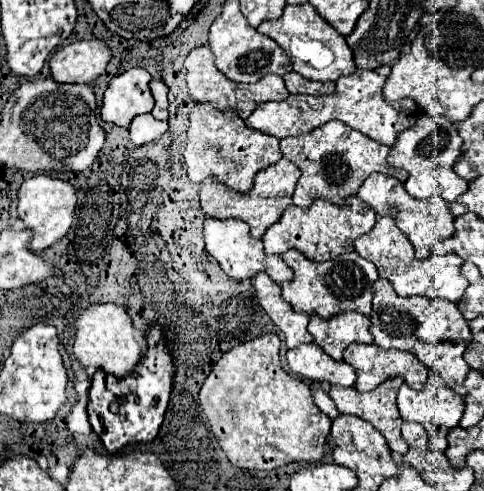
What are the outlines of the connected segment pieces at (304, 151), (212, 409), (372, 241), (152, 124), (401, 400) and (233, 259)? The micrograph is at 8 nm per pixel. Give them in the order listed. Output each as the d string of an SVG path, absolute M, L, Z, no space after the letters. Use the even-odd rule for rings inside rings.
M331 120L319 130L309 132L307 136L283 138L279 140L279 146L281 146L281 154L293 164L297 164L301 170L301 178L293 192L293 204L299 208L309 208L319 198L329 200L331 204L337 206L345 206L347 198L355 196L359 192L359 186L373 172L393 176L401 182L407 180L407 172L391 168L387 164L387 154L389 154L387 146L363 136L361 132L349 128L339 120Z
M277 334L259 336L251 342L235 346L231 352L225 352L221 360L213 366L211 374L207 376L199 392L199 400L221 448L225 450L229 462L237 468L269 472L289 462L319 464L323 460L325 440L331 430L331 420L315 406L311 388L303 380L293 378L281 368Z
M383 216L377 224L363 236L355 240L355 252L371 260L377 266L381 278L387 278L399 296L427 296L427 298L445 298L449 302L459 302L467 288L467 278L461 274L463 260L455 254L437 256L429 260L417 260L411 242L395 226L391 216Z
M151 114L135 116L133 122L131 122L131 126L129 126L131 142L133 142L135 146L153 142L153 140L157 140L161 134L165 134L165 132L167 132L167 122L155 120Z
M429 374L429 380L421 392L415 392L407 384L403 384L399 388L397 404L399 404L399 412L401 412L403 420L413 420L413 422L419 422L425 426L425 430L429 434L429 448L437 450L437 452L445 452L447 432L459 424L459 420L463 416L463 408L465 408L463 398L459 394L455 394L451 388L447 388L437 374Z
M205 220L203 234L205 234L207 252L219 262L221 270L227 276L231 276L235 280L251 280L259 272L267 272L273 278L273 282L277 282L277 284L285 284L285 282L293 280L293 272L283 262L283 258L281 256L267 256L263 252L263 242L255 240L249 234L249 228L243 220Z

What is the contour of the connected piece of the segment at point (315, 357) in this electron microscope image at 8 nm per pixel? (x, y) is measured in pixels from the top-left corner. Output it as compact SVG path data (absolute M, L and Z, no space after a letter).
M315 342L287 350L287 364L291 372L309 380L329 382L335 386L353 386L355 382L355 370L345 362L331 360Z

